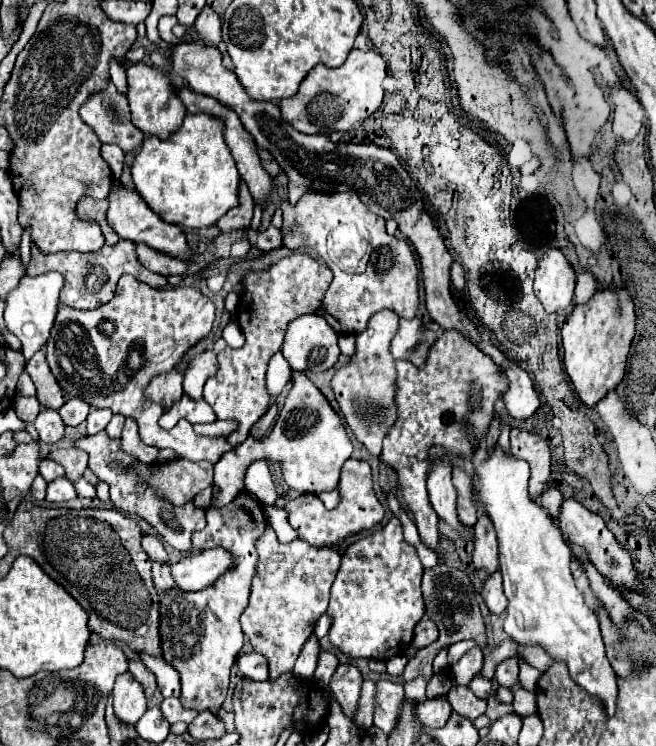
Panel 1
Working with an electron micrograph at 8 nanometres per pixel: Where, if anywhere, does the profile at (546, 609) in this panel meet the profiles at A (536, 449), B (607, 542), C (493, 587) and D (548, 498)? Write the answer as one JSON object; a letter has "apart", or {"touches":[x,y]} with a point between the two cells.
{"A":{"touches":[529,474]},"B":{"touches":[563,534]},"C":{"touches":[503,590]},"D":{"touches":[547,511]}}

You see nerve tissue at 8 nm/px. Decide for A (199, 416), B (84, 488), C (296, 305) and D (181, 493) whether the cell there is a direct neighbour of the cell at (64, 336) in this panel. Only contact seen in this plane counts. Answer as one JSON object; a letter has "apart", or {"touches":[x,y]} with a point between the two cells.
{"A":{"touches":[178,421]},"B":"apart","C":{"touches":[230,443]},"D":{"touches":[197,460]}}

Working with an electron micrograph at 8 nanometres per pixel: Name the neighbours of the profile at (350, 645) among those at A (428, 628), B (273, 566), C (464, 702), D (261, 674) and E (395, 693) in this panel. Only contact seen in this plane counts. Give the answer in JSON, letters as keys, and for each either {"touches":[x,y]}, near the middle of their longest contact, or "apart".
{"A":{"touches":[412,630]},"B":{"touches":[332,581]},"C":"apart","D":"apart","E":"apart"}

